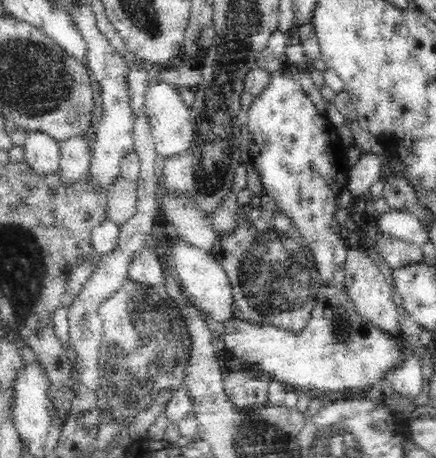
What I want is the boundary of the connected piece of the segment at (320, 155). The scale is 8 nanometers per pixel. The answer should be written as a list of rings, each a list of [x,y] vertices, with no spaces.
[[[272,72],[268,86],[250,102],[247,127],[251,134],[250,162],[258,171],[263,191],[278,204],[312,251],[320,286],[343,286],[346,240],[334,227],[336,196],[348,184],[348,144],[319,113],[301,85],[288,73]]]

